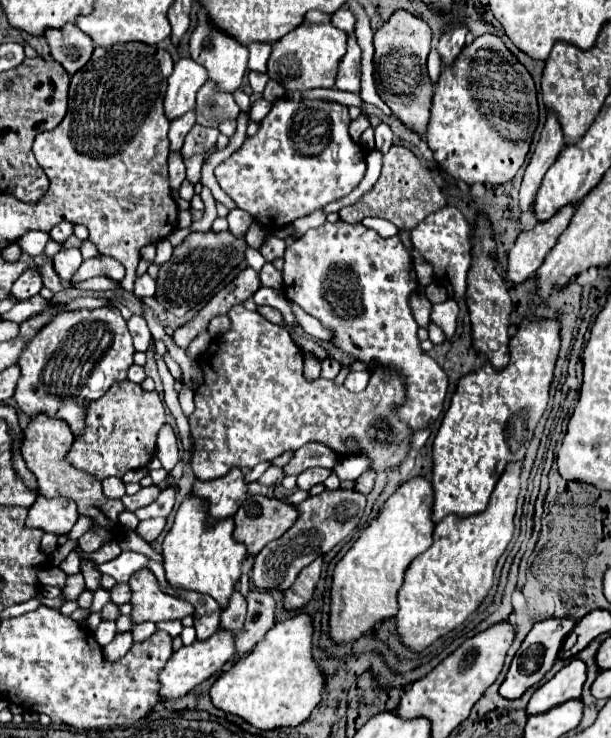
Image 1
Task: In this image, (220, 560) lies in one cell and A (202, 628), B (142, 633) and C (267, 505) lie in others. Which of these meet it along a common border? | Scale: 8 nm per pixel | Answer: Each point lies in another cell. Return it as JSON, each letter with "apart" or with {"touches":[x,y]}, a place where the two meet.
{"A":{"touches":[203,593]},"B":"apart","C":{"touches":[235,540]}}

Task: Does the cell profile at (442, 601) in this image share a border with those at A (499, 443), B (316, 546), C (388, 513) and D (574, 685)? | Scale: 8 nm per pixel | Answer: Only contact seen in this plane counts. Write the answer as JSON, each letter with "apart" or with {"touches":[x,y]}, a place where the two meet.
{"A":{"touches":[488,501]},"B":"apart","C":{"touches":[407,569]},"D":"apart"}

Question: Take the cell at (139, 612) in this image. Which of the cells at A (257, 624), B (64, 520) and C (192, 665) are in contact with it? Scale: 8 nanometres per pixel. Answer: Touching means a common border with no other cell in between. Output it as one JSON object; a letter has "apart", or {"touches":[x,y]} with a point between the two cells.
{"A":"apart","B":"apart","C":"apart"}

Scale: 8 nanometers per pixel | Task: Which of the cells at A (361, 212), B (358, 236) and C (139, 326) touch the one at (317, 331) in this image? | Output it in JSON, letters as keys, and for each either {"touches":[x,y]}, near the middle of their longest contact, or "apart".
{"A":"apart","B":{"touches":[317,319]},"C":"apart"}

